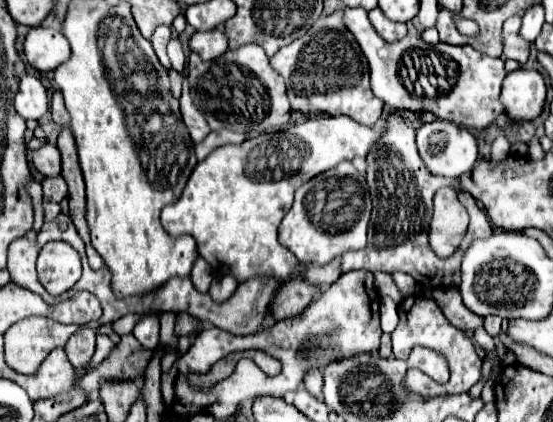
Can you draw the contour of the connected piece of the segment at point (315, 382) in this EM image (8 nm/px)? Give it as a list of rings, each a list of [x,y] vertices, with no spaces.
[[[309,369],[309,373],[305,375],[305,387],[315,395],[321,397],[321,387],[323,387],[323,375],[319,369]]]

